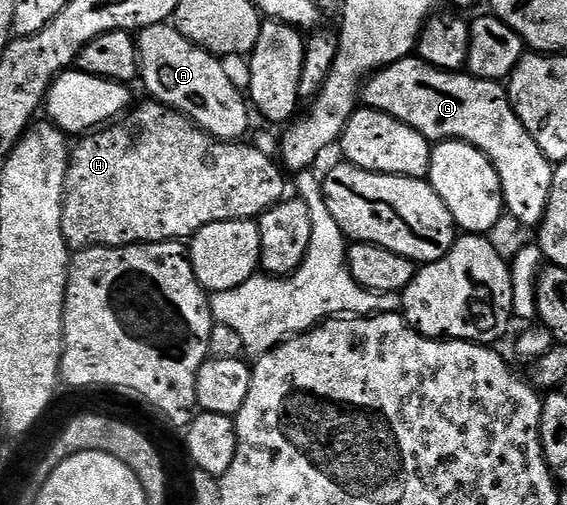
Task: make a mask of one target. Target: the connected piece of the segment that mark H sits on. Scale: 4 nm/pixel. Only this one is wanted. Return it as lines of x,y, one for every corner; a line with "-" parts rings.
146,100
138,106
132,105
118,120
80,137
74,143
67,164
67,179
63,185
63,211
61,212
61,228
71,248
90,248
93,246
138,246
145,242
169,242
172,240
190,240
196,232
209,224
232,222
233,220
255,220
278,202
284,201
289,190
289,182
283,179
284,171
280,163
272,155
259,150
258,145
246,146
246,141
225,142
207,134
184,114
164,106
159,101

